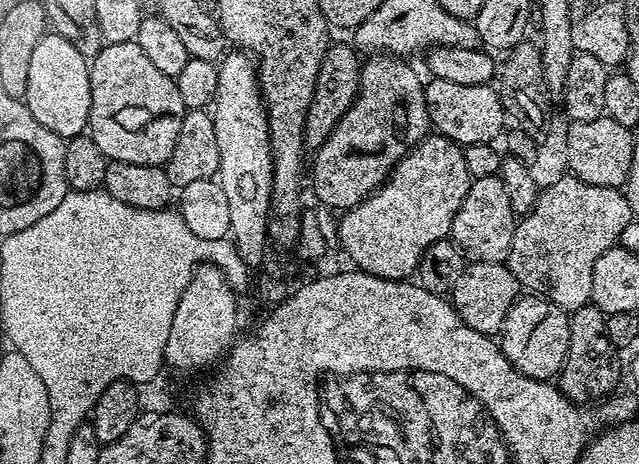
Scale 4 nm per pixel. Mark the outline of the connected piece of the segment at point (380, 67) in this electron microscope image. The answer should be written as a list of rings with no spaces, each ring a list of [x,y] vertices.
[[[382,51],[362,62],[359,66],[359,90],[345,115],[333,127],[325,143],[314,150],[315,162],[311,165],[311,189],[315,192],[315,201],[327,205],[334,211],[352,209],[370,193],[374,193],[395,168],[395,164],[405,156],[416,143],[428,136],[432,128],[425,103],[425,81],[415,74],[404,58]]]

